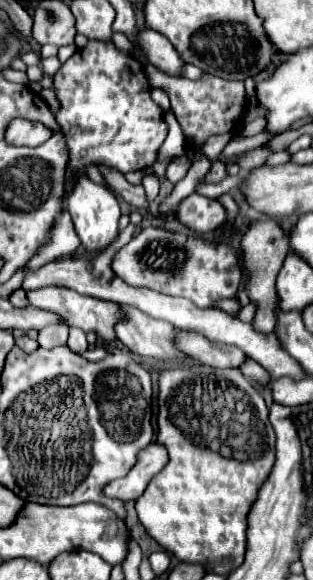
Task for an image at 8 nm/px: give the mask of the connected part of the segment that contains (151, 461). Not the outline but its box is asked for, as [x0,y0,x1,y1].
[104,442,168,502]

